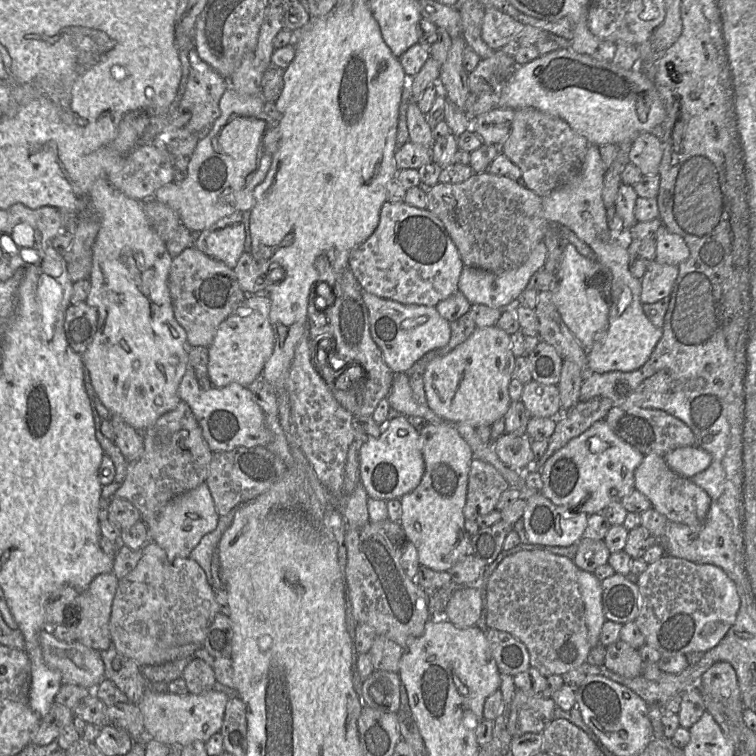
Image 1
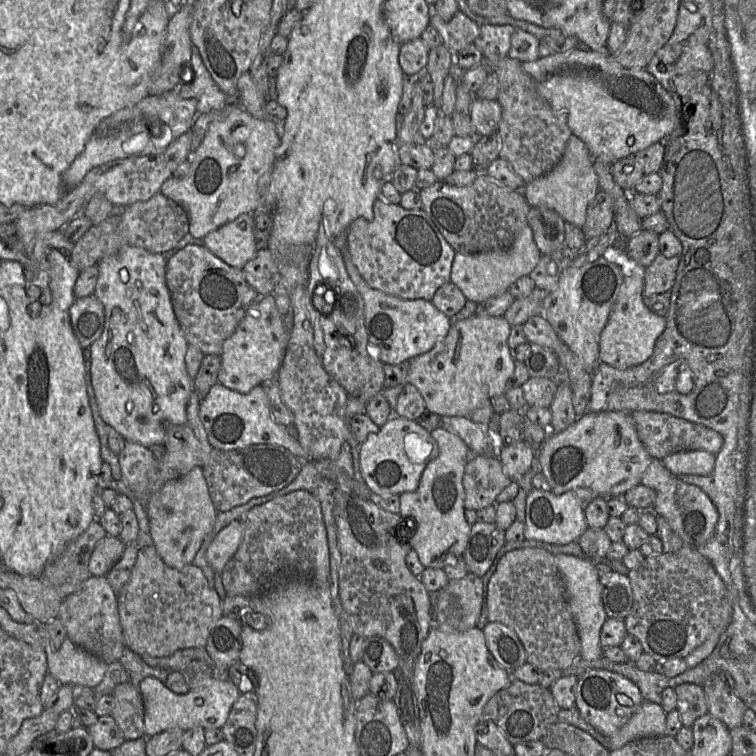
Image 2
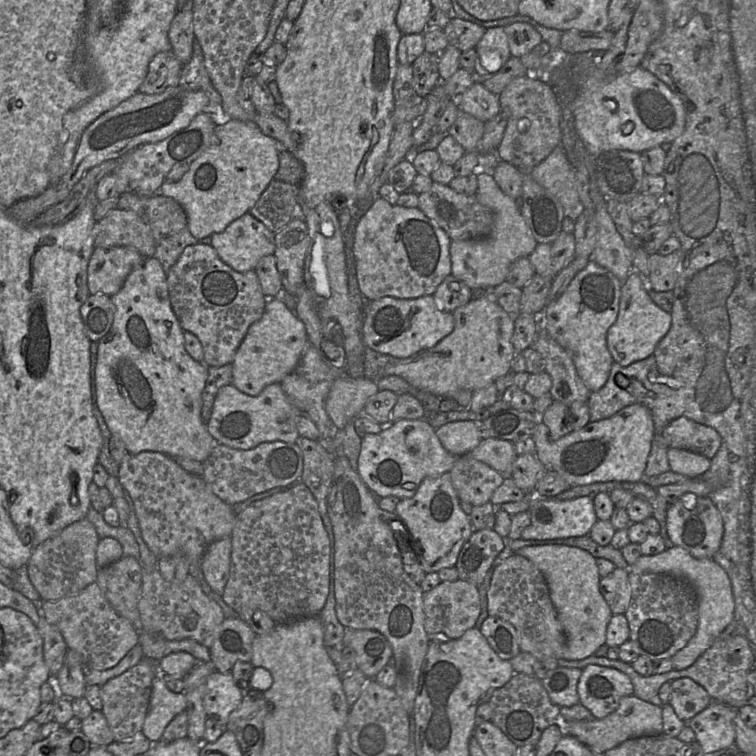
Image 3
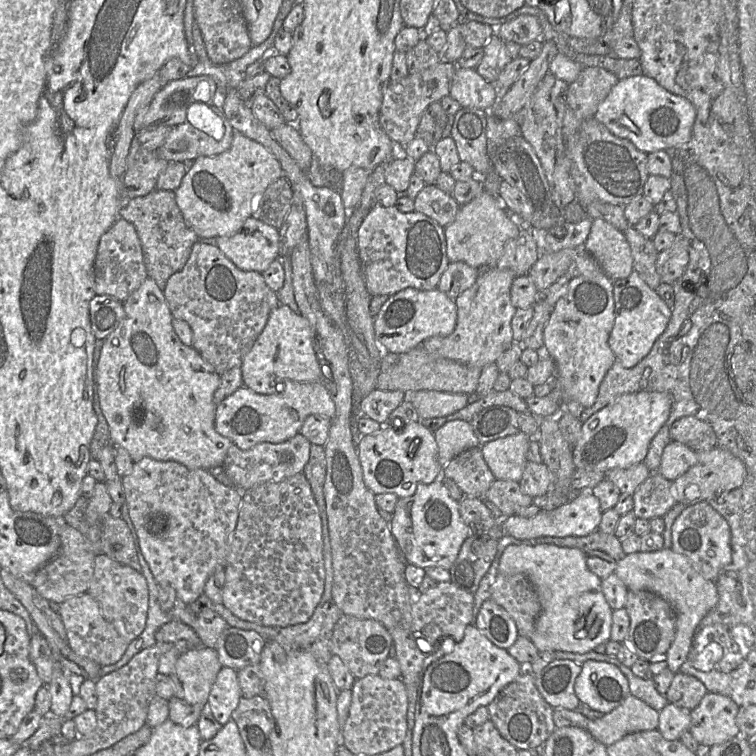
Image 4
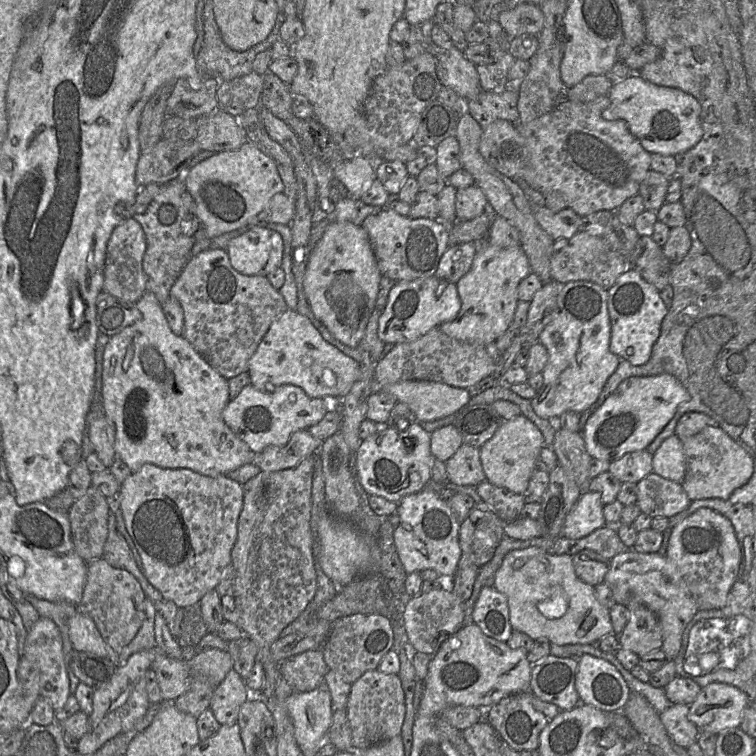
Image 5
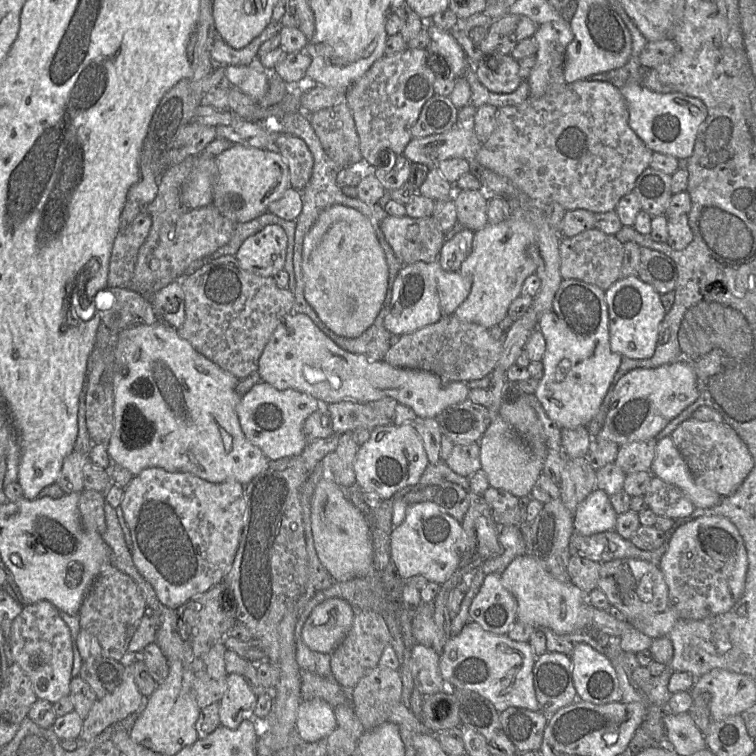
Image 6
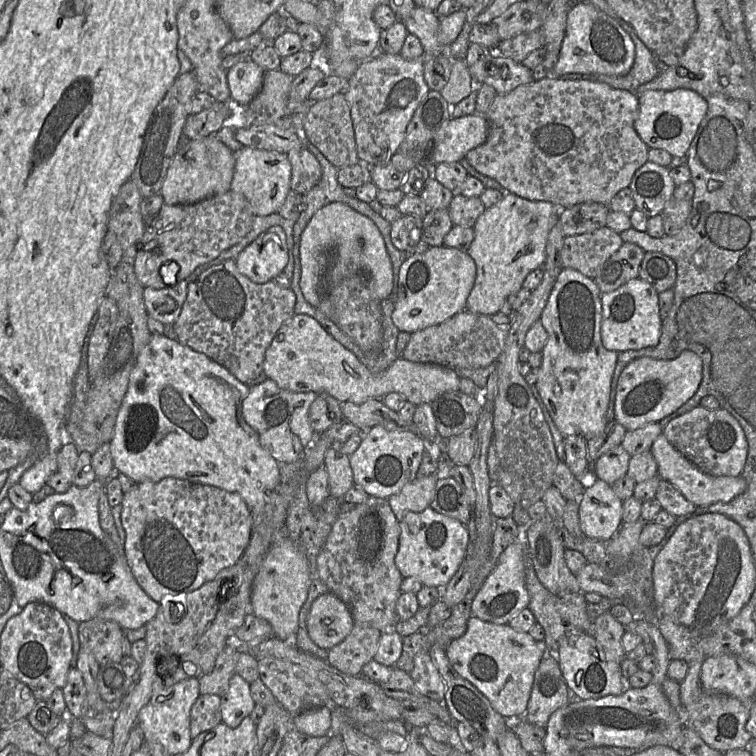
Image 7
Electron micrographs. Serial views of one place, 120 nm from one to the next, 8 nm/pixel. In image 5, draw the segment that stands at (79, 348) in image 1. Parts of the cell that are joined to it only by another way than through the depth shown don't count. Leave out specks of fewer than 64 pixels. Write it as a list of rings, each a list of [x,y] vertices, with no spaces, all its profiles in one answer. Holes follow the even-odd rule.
[[[101,292],[96,301],[99,332],[110,337],[141,320],[136,302],[128,302]]]

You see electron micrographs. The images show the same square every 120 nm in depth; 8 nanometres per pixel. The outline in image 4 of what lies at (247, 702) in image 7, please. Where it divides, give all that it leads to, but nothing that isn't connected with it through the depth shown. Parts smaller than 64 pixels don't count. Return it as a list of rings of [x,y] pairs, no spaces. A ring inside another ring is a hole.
[[[222,667],[211,687],[206,705],[215,720],[223,726],[231,719],[242,696],[237,671]]]

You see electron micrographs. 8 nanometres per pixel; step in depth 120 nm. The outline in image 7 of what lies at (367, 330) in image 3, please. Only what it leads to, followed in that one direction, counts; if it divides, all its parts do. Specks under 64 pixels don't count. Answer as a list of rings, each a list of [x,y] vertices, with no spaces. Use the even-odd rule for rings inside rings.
[[[444,245],[410,254],[399,271],[397,299],[392,313],[394,325],[400,332],[413,334],[464,311],[476,280],[476,270],[468,252]]]

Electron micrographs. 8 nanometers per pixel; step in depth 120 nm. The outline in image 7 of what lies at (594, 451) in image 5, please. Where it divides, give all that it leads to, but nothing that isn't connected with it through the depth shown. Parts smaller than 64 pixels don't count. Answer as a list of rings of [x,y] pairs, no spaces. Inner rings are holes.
[[[683,351],[672,360],[637,358],[629,362],[619,376],[614,403],[614,420],[627,431],[660,422],[696,393],[701,380],[702,360],[695,352]]]

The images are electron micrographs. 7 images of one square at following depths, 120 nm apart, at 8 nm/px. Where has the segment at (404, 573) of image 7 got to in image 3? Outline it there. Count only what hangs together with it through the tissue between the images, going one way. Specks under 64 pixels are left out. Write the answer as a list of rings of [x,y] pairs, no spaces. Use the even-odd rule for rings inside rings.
[[[450,474],[426,477],[419,485],[415,495],[401,499],[394,511],[401,519],[391,522],[393,534],[408,535],[415,560],[426,573],[438,572],[456,565],[464,543],[472,534],[470,518],[460,506],[460,499],[451,483]]]

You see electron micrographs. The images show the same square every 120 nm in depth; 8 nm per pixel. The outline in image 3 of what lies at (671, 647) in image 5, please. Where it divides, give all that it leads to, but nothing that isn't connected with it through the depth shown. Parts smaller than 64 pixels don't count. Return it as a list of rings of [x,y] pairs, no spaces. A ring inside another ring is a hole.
[[[675,545],[657,555],[641,555],[634,564],[629,565],[630,572],[671,575],[687,581],[697,593],[697,630],[686,646],[672,656],[674,670],[683,670],[694,664],[734,619],[735,601],[731,581],[725,570],[712,558],[696,558],[686,549]]]

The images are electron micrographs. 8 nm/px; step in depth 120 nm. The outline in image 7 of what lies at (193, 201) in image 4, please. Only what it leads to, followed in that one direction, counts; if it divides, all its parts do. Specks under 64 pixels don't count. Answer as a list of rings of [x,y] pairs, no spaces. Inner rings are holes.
[[[249,146],[234,152],[235,168],[230,190],[242,194],[255,216],[277,213],[291,190],[291,163],[286,153],[267,151]]]

